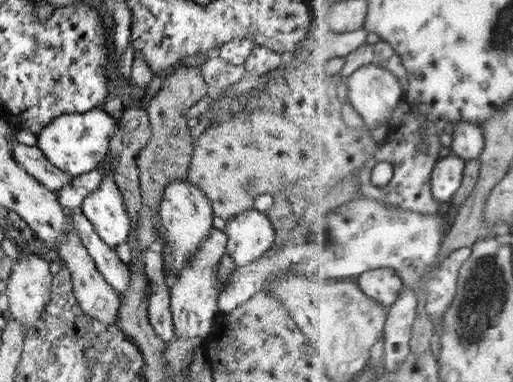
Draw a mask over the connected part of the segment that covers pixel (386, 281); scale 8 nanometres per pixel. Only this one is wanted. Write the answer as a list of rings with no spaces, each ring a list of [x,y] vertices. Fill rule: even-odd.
[[[373,269],[373,272],[366,272],[362,277],[355,279],[361,289],[369,296],[381,301],[385,307],[391,305],[401,297],[404,282],[394,271],[395,269]]]

